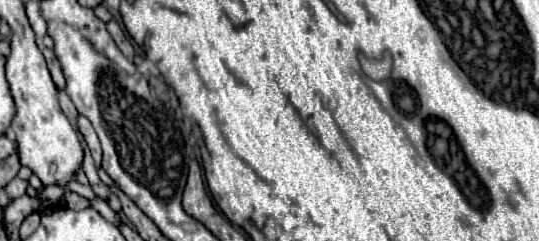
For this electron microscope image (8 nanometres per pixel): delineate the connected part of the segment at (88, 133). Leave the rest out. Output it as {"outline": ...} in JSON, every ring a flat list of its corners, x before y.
{"outline":[[79,116,79,130,81,130,81,134,83,134,83,138,85,138,91,154,93,154,95,166,101,168,101,144,99,144,99,138,97,138,93,126,89,124,89,120,85,116]]}

